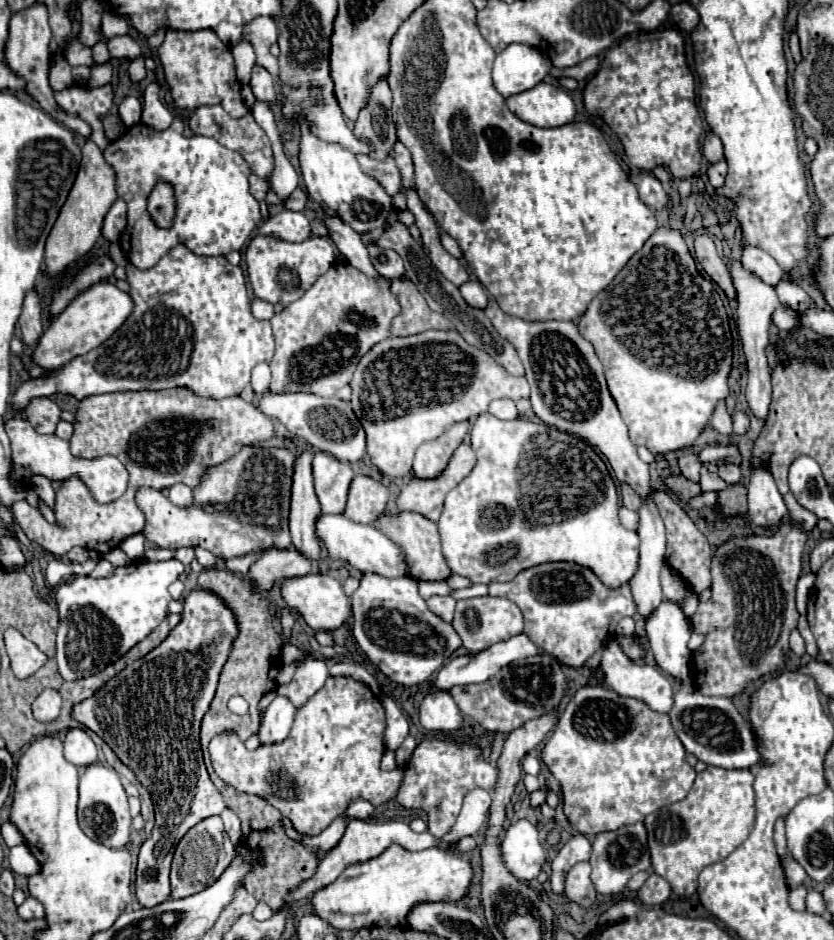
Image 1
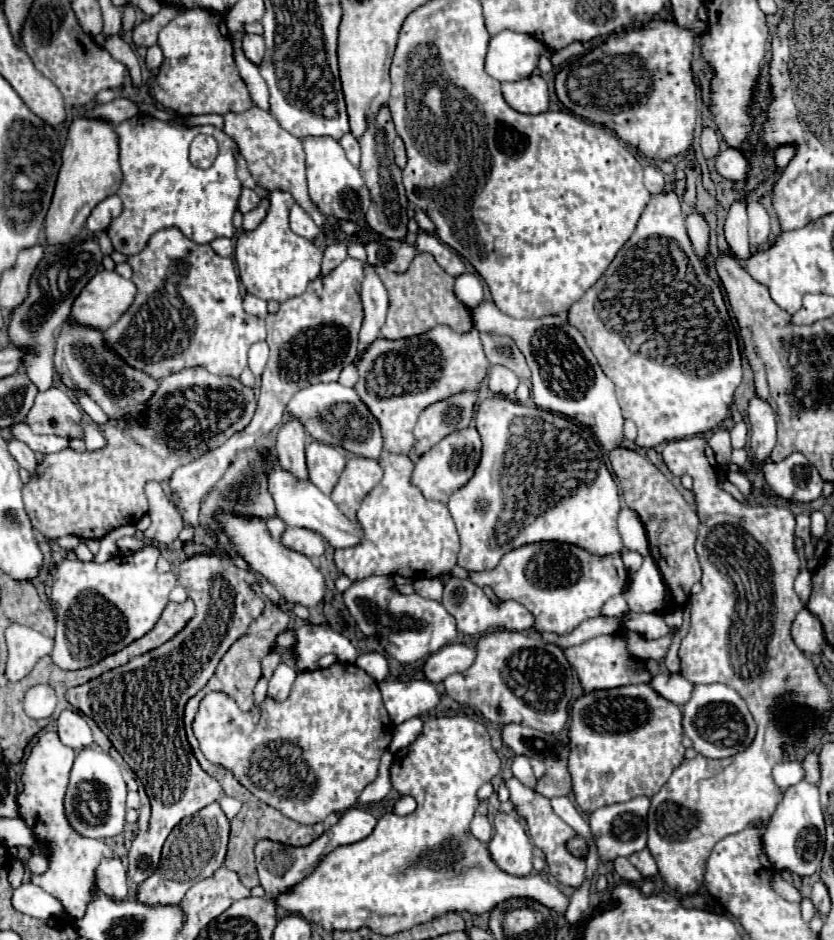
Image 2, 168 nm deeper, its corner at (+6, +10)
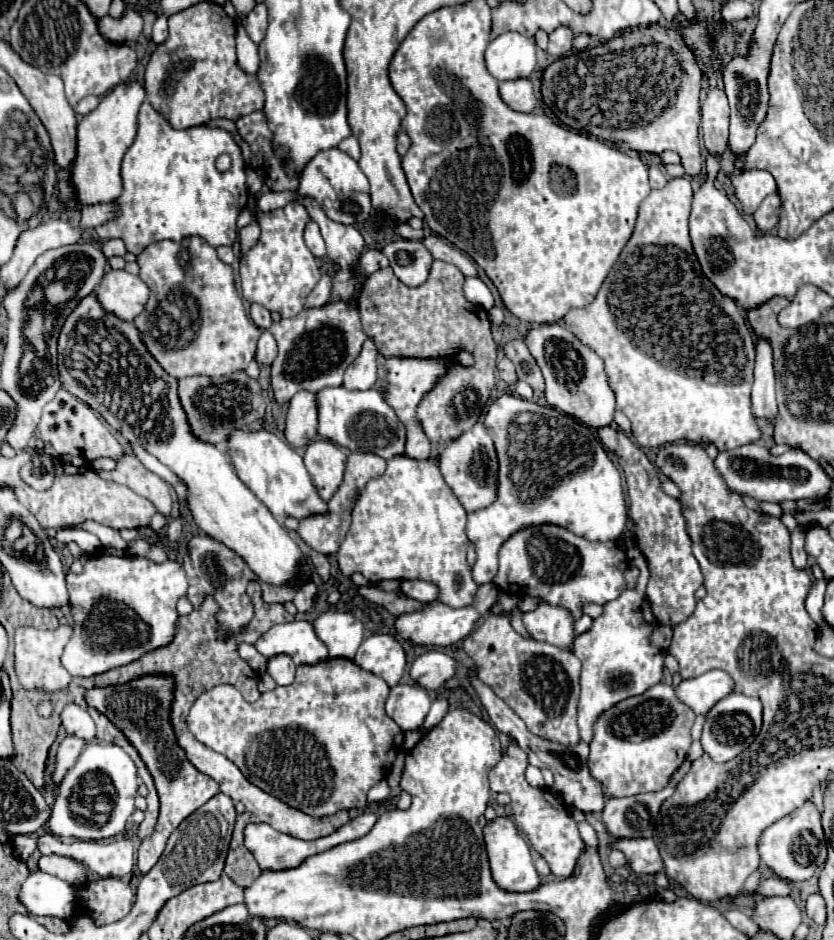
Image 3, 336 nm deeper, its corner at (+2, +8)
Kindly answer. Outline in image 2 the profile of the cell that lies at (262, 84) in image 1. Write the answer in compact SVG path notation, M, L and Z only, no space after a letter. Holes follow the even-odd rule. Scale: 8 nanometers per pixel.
M245 34L245 38L243 38L243 50L245 50L247 58L249 58L253 64L261 64L263 52L265 52L263 36L259 36L259 34Z

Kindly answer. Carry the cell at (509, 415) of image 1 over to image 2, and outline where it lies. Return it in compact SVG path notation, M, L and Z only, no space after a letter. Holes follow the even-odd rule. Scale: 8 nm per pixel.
M491 366L491 372L489 372L489 388L495 394L511 396L515 392L517 384L519 384L519 378L515 374L511 374L511 370L507 370L505 366Z

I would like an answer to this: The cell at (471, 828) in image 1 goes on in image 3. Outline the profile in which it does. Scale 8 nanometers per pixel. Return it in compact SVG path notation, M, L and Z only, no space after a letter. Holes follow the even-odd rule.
M513 742L505 756L501 758L501 762L489 772L489 784L491 790L503 790L511 796L511 804L513 804L513 818L517 822L517 826L521 828L521 832L531 840L531 846L547 860L551 874L557 878L567 878L571 876L575 862L581 854L581 850L585 848L579 830L577 830L577 822L569 816L565 804L561 800L557 800L547 788L533 788L527 784L523 772L527 768L527 756L523 756L523 750Z

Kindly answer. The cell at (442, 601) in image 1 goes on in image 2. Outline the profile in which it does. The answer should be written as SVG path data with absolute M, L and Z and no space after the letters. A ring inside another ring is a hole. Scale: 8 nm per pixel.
M421 578L421 580L413 580L413 588L419 596L431 600L441 600L443 594L443 584L439 578Z

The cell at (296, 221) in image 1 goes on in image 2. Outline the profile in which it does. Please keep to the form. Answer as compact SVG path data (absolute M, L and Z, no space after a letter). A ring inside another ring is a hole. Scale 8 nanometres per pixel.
M293 206L291 208L291 230L307 240L315 240L319 234L319 228L315 226L315 222L309 218L309 214L301 208L301 206Z

